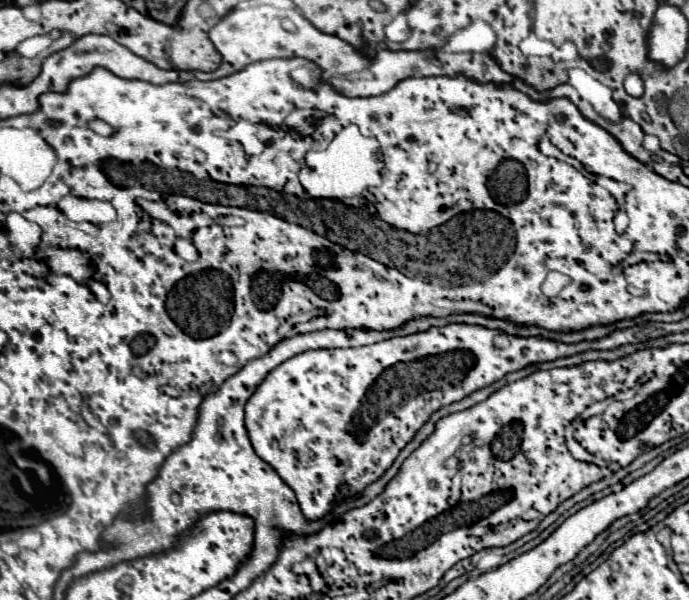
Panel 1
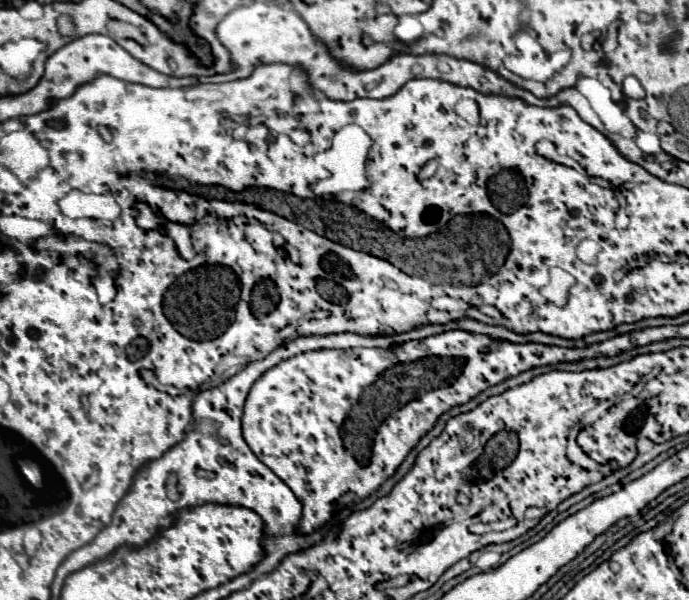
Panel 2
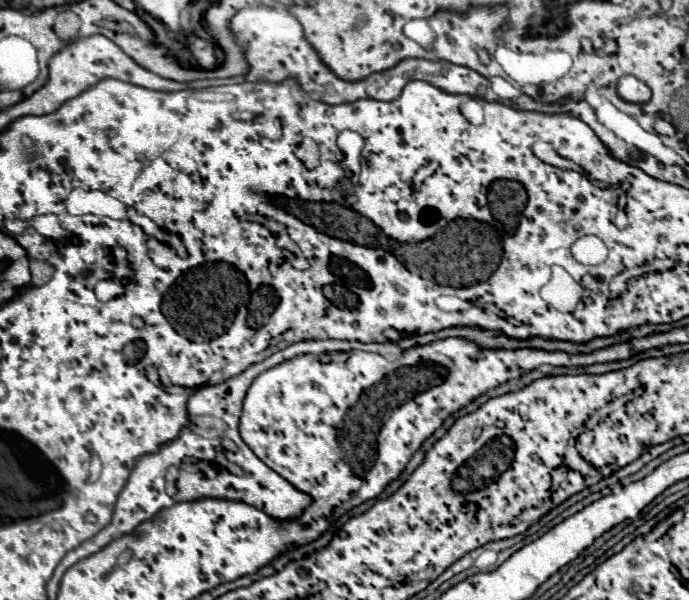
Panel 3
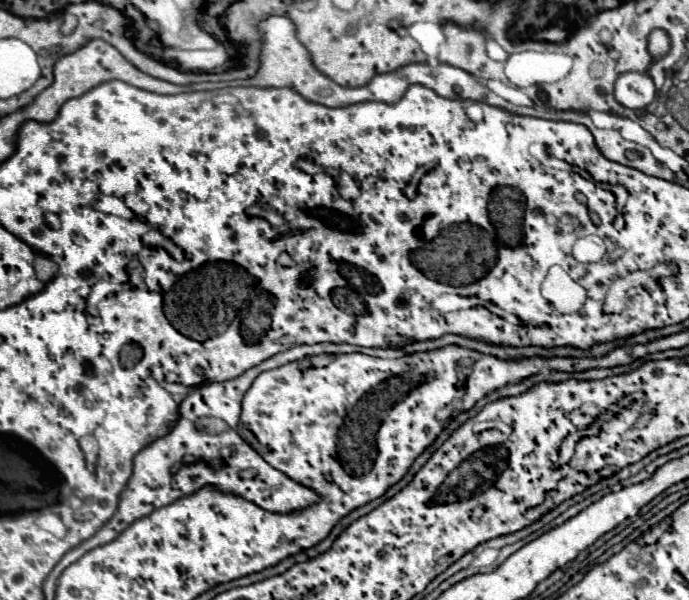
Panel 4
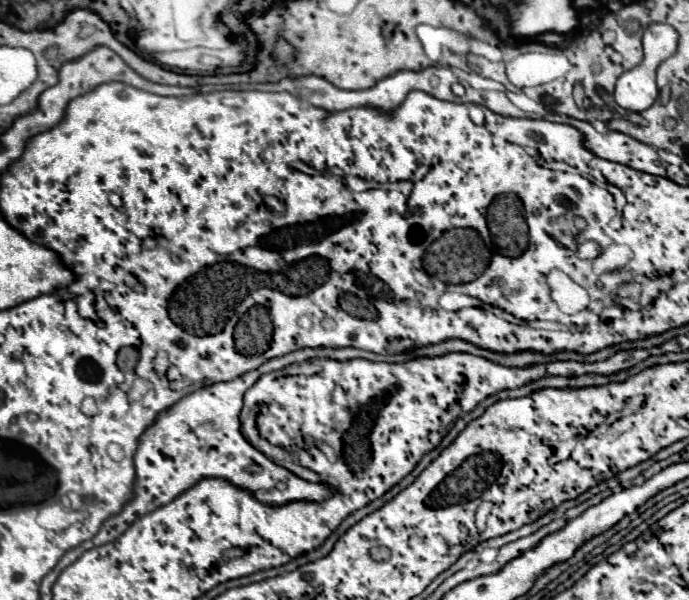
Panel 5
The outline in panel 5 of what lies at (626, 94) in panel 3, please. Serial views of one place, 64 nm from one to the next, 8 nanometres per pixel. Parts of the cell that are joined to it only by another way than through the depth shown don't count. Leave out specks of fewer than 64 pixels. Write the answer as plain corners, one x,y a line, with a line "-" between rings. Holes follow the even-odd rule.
642,62
640,66
624,72
618,82
616,82
616,92
614,92
614,102
630,112
642,112
646,108
650,108
654,104
654,100
658,98
658,88
654,84
656,80
656,66
660,62

